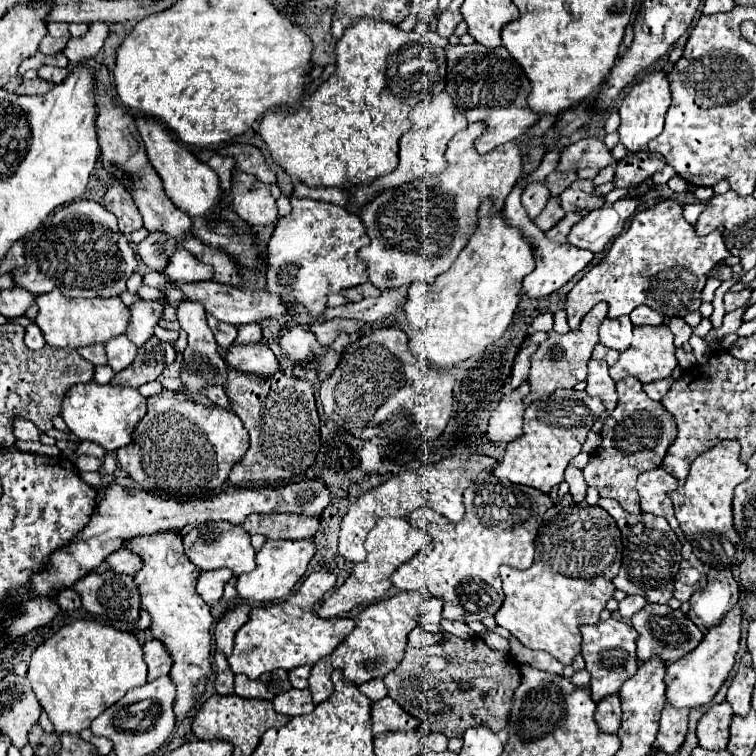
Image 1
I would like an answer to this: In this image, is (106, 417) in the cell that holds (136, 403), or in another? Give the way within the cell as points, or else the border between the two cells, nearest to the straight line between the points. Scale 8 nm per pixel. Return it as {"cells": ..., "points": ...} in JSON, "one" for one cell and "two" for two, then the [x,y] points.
{"cells":"one","points":[[121,408]]}

